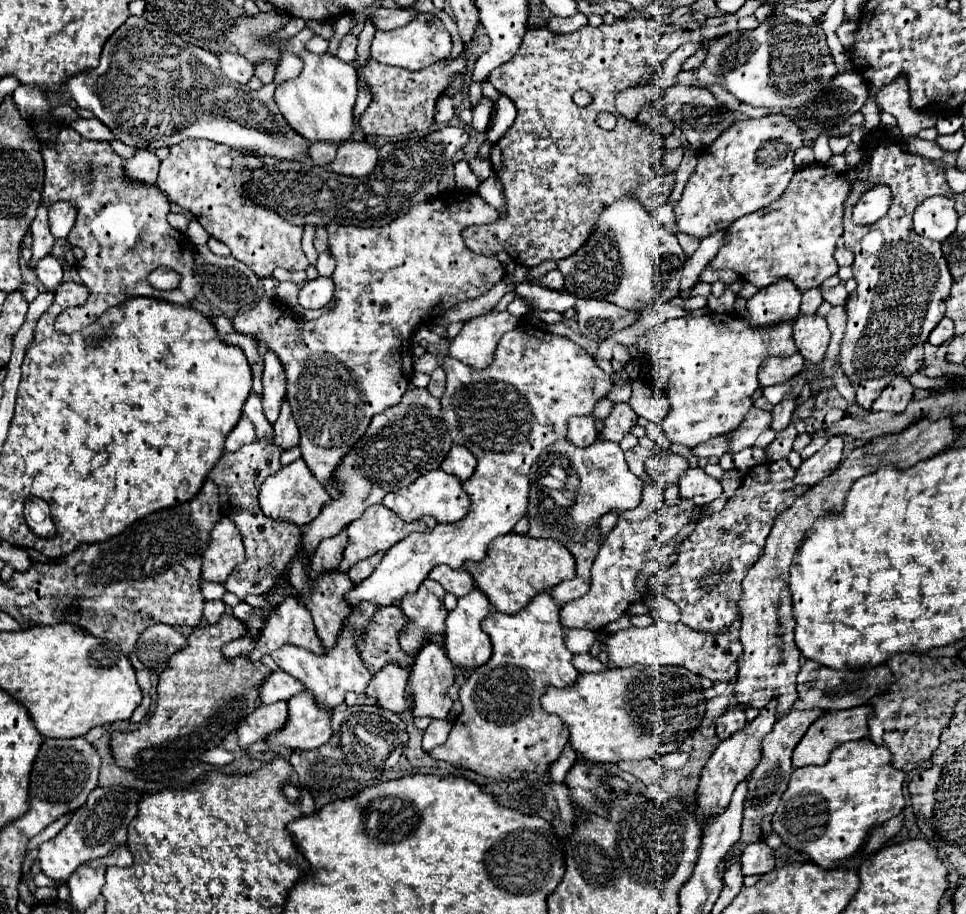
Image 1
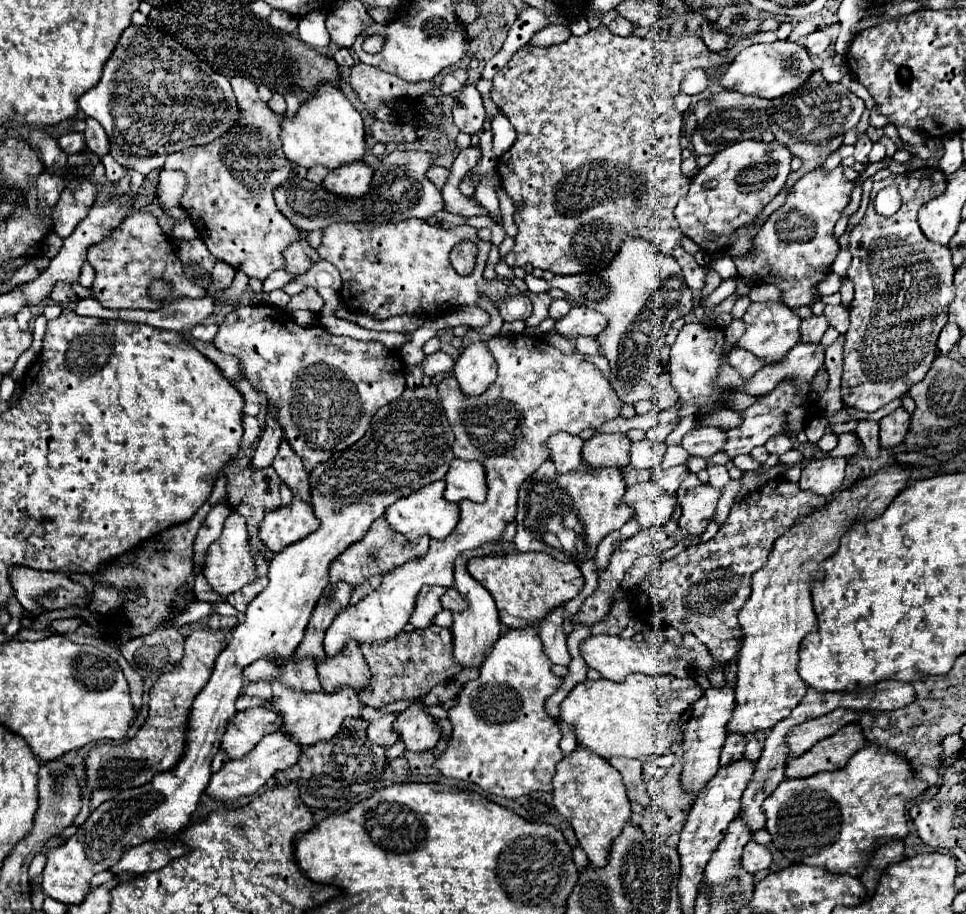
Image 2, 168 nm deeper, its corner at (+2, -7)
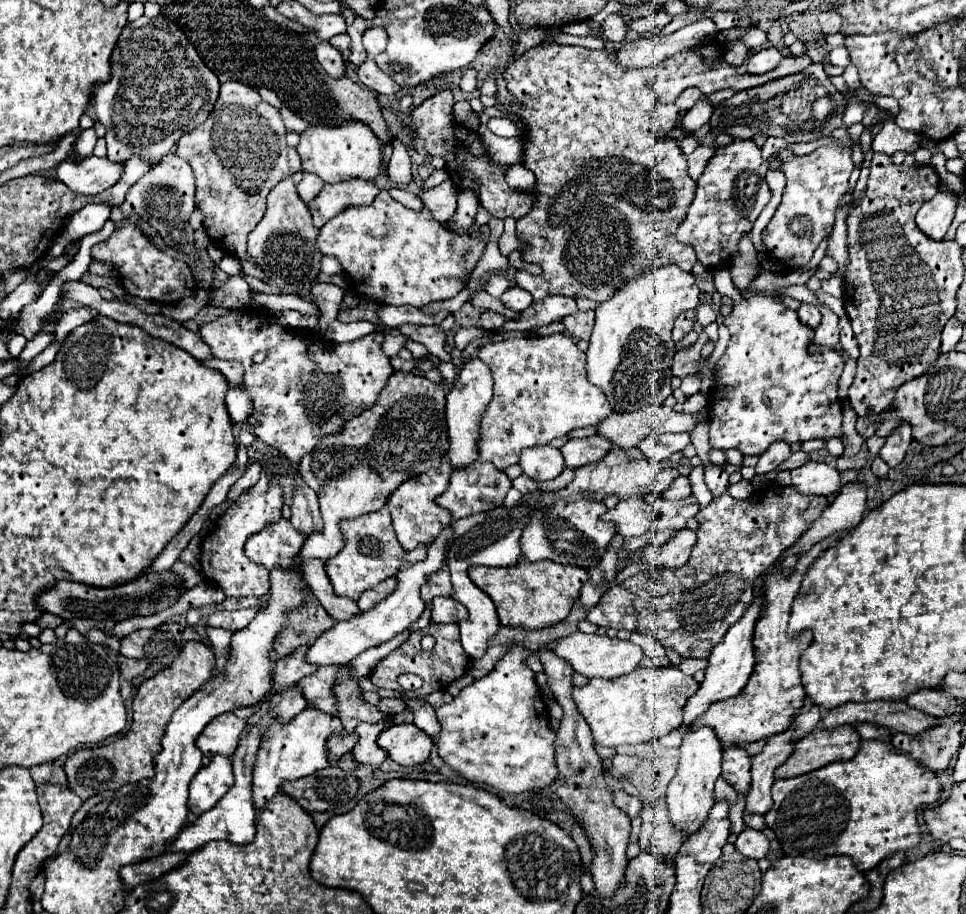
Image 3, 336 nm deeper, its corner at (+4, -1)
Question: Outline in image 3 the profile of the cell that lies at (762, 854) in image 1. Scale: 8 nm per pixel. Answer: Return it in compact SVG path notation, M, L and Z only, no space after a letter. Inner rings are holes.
M747 827L737 835L735 849L749 859L761 859L769 851L769 841L761 831L755 831L755 829Z

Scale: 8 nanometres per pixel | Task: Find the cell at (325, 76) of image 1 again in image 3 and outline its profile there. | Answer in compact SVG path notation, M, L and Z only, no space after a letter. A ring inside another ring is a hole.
M343 121L341 125L311 125L301 133L297 145L303 171L319 175L325 183L339 183L351 177L373 179L381 167L381 145L363 121Z

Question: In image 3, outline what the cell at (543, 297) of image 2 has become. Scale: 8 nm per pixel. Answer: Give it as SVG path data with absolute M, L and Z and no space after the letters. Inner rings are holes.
M509 31L509 37L509 57L499 59L491 71L497 84L497 95L481 95L479 99L483 105L497 103L499 109L513 113L525 125L521 137L523 165L535 173L537 199L533 209L517 221L517 239L523 245L523 261L541 265L543 275L533 277L527 271L519 271L515 273L515 283L529 291L537 301L549 295L579 295L593 301L603 301L621 285L623 279L633 277L635 273L669 263L679 265L683 271L691 271L693 263L697 261L693 247L681 245L669 233L669 229L677 229L695 195L695 181L687 175L687 155L681 151L679 141L667 135L667 131L673 131L681 121L679 109L675 105L677 97L687 87L697 87L705 95L721 89L741 91L757 87L771 79L799 73L811 63L809 57L787 57L775 71L755 77L737 73L735 67L729 65L721 55L717 55L717 61L713 61L709 67L705 61L701 61L701 53L697 53L695 47L675 53L661 65L647 69L623 69L623 65L617 65L617 57L613 57L615 51L591 51L585 47L559 45L553 41L549 45L531 47L525 55L513 59L519 39L513 31ZM507 91L515 97L517 103L501 105L501 101L509 103L511 95Z

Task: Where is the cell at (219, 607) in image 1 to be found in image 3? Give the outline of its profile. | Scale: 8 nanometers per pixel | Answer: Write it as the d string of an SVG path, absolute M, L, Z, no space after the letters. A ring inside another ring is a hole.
M219 609L213 615L209 615L209 627L223 627L229 631L237 631L249 625L249 621L255 617L255 609L241 609L241 611L225 611Z

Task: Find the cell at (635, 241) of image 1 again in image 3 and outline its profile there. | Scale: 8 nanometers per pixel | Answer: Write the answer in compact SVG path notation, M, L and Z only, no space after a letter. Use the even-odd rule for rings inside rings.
M663 265L637 277L625 279L611 299L597 303L597 319L587 349L587 377L593 385L601 387L615 411L635 411L649 405L661 405L671 395L671 365L675 345L671 341L673 321L689 311L697 309L701 291L695 285L695 277L681 271L677 265Z

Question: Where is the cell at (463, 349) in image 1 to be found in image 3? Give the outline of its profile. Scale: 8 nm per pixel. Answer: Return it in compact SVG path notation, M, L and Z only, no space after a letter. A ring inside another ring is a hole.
M479 357L467 359L459 371L459 379L447 393L447 435L449 435L449 461L453 467L465 467L477 459L477 433L481 413L485 411L493 393L493 375L489 365Z

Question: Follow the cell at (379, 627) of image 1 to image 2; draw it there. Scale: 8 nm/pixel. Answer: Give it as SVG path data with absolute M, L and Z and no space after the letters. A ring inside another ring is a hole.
M431 625L427 629L403 631L387 643L361 645L361 651L371 669L371 689L363 691L361 701L371 707L383 707L399 699L419 699L427 695L435 685L455 679L463 669L453 659L453 633L451 629Z

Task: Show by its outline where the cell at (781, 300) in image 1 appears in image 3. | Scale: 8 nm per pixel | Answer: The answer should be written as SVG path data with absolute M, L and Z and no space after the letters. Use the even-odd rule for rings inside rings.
M755 295L749 299L741 299L739 303L733 303L733 311L731 311L731 315L725 317L723 323L731 331L731 341L729 341L725 353L721 355L721 359L717 361L719 381L717 381L717 389L709 395L709 413L711 413L711 417L709 417L709 439L711 439L711 447L715 447L715 449L739 449L743 455L761 455L777 439L787 441L787 443L795 443L795 441L809 441L809 439L841 437L841 419L843 419L841 405L831 405L831 403L835 403L839 399L837 397L837 379L843 371L845 361L839 357L839 353L835 349L819 349L817 353L809 353L807 345L813 339L813 329L809 329L807 325L801 325L795 311L787 309L779 299L767 297L767 295Z

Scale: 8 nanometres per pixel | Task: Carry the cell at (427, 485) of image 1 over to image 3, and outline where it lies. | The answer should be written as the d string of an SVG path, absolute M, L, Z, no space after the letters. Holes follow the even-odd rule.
M445 461L439 469L429 469L427 473L405 481L401 487L397 487L391 493L391 497L387 501L387 507L389 507L391 519L393 519L393 529L397 533L397 541L401 543L401 547L405 551L415 549L419 543L425 543L425 545L433 543L435 537L439 535L439 531L451 521L449 513L445 513L445 509L441 509L435 503L435 497L441 495L447 489L451 471L453 471L453 467Z

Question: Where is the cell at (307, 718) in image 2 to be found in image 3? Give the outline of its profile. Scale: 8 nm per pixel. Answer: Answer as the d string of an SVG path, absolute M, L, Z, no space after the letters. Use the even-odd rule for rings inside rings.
M305 707L297 717L293 717L293 721L273 719L273 723L269 723L269 729L265 731L265 737L261 739L255 769L253 769L255 807L261 809L265 801L269 801L281 789L283 781L311 775L323 769L325 765L329 765L325 757L327 741L329 741L329 735L337 731L343 731L341 719L335 715L323 713L321 709L315 709L315 707Z

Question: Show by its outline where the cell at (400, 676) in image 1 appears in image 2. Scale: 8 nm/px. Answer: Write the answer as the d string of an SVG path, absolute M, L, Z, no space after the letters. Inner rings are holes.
M363 707L363 715L361 719L369 721L369 727L367 727L367 739L375 745L381 745L381 747L391 747L399 737L391 731L393 727L393 721L397 719L395 713L381 713L381 709L375 709L375 707Z

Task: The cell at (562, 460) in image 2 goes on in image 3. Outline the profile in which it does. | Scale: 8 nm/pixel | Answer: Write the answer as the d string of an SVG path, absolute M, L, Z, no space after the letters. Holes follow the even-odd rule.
M535 445L523 449L519 465L533 481L549 481L563 471L565 461L561 457L561 449L551 445Z

